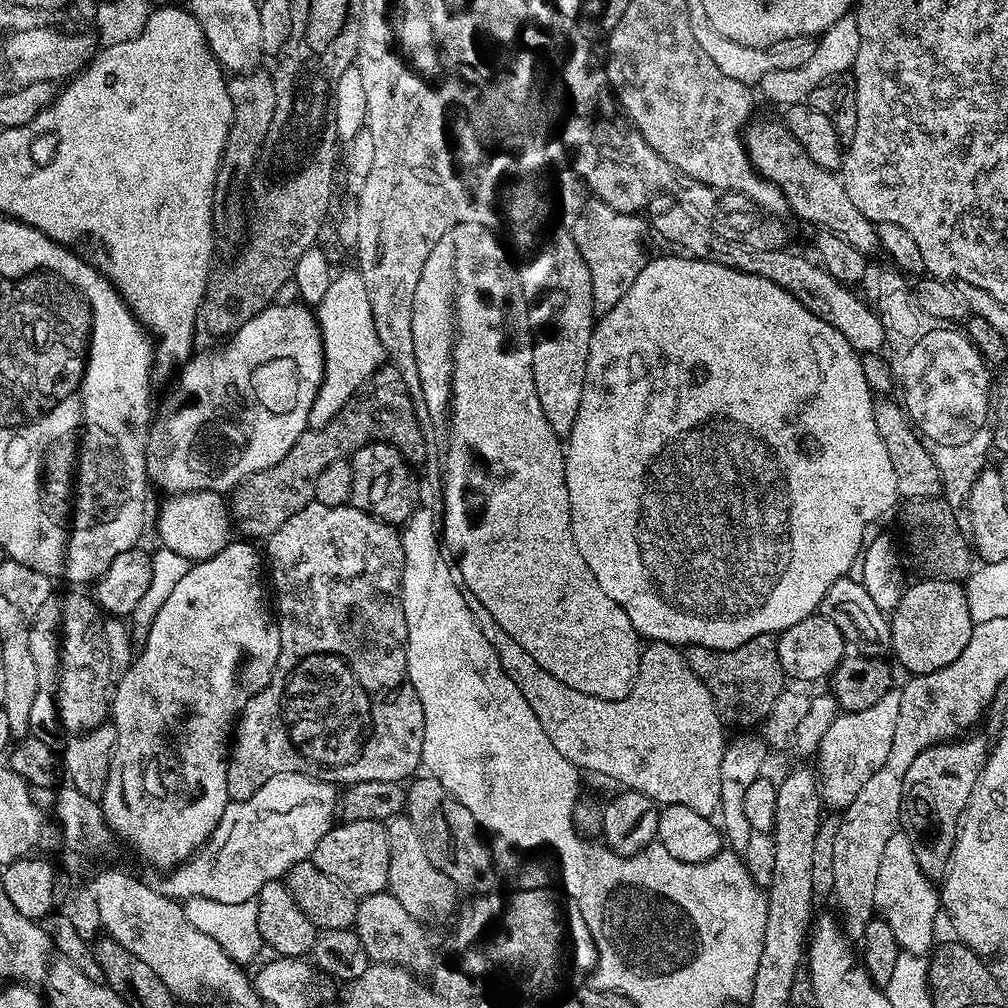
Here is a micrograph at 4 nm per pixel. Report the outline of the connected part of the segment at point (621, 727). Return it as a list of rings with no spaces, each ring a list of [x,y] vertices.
[[[656,644],[643,651],[636,681],[630,690],[626,706],[622,706],[622,714],[604,712],[604,701],[602,701],[596,706],[596,718],[590,720],[542,718],[542,712],[538,711],[540,680],[544,680],[546,673],[548,673],[546,670],[541,670],[540,678],[534,678],[534,682],[514,682],[514,686],[522,690],[526,702],[530,702],[530,710],[534,710],[538,722],[542,722],[542,730],[546,730],[546,738],[554,742],[554,747],[558,749],[558,754],[562,754],[562,758],[566,758],[585,773],[600,768],[602,775],[617,780],[625,789],[646,794],[660,806],[681,804],[706,817],[711,817],[719,809],[722,790],[720,768],[722,750],[726,743],[726,735],[724,736],[726,724],[706,686],[696,677],[694,670],[690,670],[685,653],[679,647]]]

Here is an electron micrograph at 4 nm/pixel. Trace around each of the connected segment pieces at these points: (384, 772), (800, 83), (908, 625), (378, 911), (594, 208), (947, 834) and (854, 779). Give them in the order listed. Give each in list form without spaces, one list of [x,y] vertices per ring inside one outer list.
[[[310,502],[302,510],[298,510],[298,514],[294,514],[294,518],[286,518],[286,522],[282,522],[282,526],[278,526],[278,530],[274,530],[274,534],[267,536],[266,544],[268,544],[266,568],[267,571],[268,568],[272,571],[272,588],[276,591],[274,612],[278,617],[280,626],[280,653],[278,654],[278,662],[274,666],[274,674],[270,678],[270,682],[259,692],[259,694],[257,694],[257,696],[250,698],[250,702],[246,702],[244,711],[241,712],[239,720],[236,721],[234,735],[230,741],[228,773],[226,774],[226,790],[228,791],[229,801],[250,798],[250,794],[254,794],[254,790],[266,786],[266,782],[270,782],[270,778],[274,778],[278,774],[290,774],[291,772],[297,772],[303,776],[314,776],[317,780],[326,780],[329,784],[335,784],[337,786],[347,786],[349,784],[357,784],[358,782],[404,782],[409,778],[415,777],[422,768],[424,711],[422,710],[422,702],[418,698],[418,694],[414,690],[414,686],[408,677],[408,663],[406,662],[406,654],[408,653],[408,631],[406,630],[406,614],[404,613],[404,597],[402,595],[402,585],[404,582],[404,541],[401,533],[397,531],[393,525],[387,524],[385,520],[379,520],[378,517],[366,514],[362,510],[353,508],[348,504],[343,504],[335,508],[334,506],[322,506],[321,504]]]
[[[849,14],[838,18],[834,27],[828,29],[815,41],[814,55],[806,63],[794,70],[770,70],[770,74],[766,74],[766,78],[760,80],[758,92],[760,91],[770,103],[780,104],[779,106],[805,103],[808,95],[822,82],[851,73],[858,58],[859,45],[858,22],[855,15]]]
[[[920,580],[916,585],[905,587],[904,597],[898,602],[896,611],[891,613],[892,626],[891,655],[896,655],[895,663],[908,671],[908,674],[921,676],[942,666],[950,666],[966,642],[970,642],[974,623],[967,606],[967,594],[959,583],[954,581]]]
[[[385,890],[363,897],[356,906],[354,931],[373,964],[396,964],[399,968],[417,970],[424,968],[432,960],[432,950],[428,946],[425,925],[406,914],[402,902]]]
[[[592,198],[589,199],[586,210],[582,210],[582,214],[576,219],[575,224],[571,225],[572,237],[576,239],[578,250],[590,270],[590,280],[594,290],[594,306],[597,313],[603,314],[609,312],[614,306],[618,306],[618,302],[622,302],[626,290],[630,290],[630,286],[634,286],[638,274],[642,274],[646,263],[646,255],[644,256],[644,224],[646,228],[646,220],[643,220],[644,218],[643,215],[635,212],[614,210],[614,206],[606,206],[606,202]]]
[[[972,734],[955,742],[941,742],[922,750],[918,758],[910,762],[910,770],[906,770],[904,787],[900,789],[900,828],[906,838],[910,838],[910,846],[914,846],[914,858],[918,858],[922,874],[926,874],[933,882],[943,881],[948,872],[948,863],[956,845],[956,834],[960,830],[964,807],[970,802],[974,782],[978,782],[978,774],[988,760],[989,751],[989,741],[983,735]]]
[[[893,686],[870,710],[844,712],[836,717],[822,737],[818,753],[818,772],[822,785],[822,800],[829,809],[843,810],[858,798],[858,790],[866,786],[866,782],[886,762],[886,754],[890,754],[890,742],[894,742],[894,726],[898,722],[898,709],[902,707],[902,691]]]

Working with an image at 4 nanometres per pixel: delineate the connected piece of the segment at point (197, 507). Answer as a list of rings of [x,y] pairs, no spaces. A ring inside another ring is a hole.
[[[182,492],[169,495],[160,504],[160,513],[156,516],[156,532],[160,535],[159,543],[163,547],[174,550],[174,554],[182,554],[182,558],[190,562],[209,560],[233,539],[234,525],[230,515],[229,501],[218,492]]]

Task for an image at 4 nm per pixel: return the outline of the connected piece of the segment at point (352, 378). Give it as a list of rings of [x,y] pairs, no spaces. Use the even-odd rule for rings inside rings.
[[[349,266],[333,275],[315,314],[320,322],[320,336],[324,339],[324,371],[332,372],[328,384],[340,384],[336,392],[328,388],[328,396],[324,396],[324,404],[320,404],[324,412],[310,410],[308,420],[316,420],[316,428],[320,428],[320,420],[324,420],[324,416],[334,418],[334,414],[346,406],[348,399],[380,369],[386,357],[382,342],[378,342],[378,330],[374,330],[374,314],[366,294],[366,282],[362,282],[362,274],[355,267]],[[328,408],[332,408],[332,412],[328,412]]]

